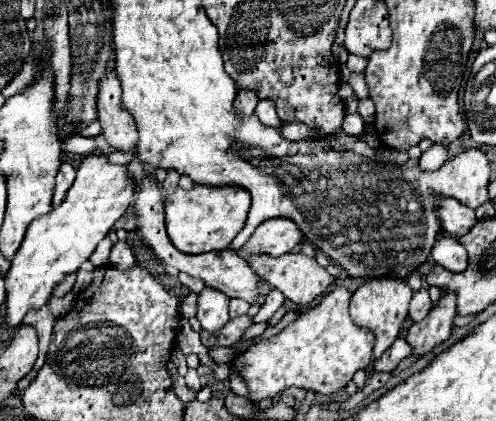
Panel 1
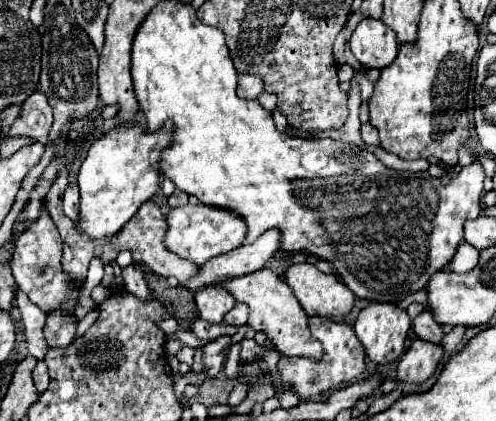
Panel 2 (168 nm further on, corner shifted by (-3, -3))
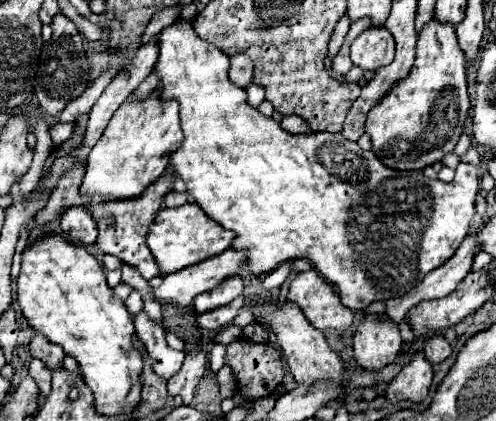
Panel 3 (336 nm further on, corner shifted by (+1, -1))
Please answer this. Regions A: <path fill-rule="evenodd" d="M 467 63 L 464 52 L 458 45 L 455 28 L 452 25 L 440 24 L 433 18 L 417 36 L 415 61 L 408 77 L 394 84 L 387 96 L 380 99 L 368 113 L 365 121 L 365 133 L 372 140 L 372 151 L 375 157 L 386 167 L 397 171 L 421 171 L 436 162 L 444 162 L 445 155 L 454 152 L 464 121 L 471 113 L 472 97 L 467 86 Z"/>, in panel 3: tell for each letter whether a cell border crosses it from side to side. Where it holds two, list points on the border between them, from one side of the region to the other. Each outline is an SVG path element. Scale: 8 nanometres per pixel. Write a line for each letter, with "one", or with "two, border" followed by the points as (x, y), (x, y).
A: one

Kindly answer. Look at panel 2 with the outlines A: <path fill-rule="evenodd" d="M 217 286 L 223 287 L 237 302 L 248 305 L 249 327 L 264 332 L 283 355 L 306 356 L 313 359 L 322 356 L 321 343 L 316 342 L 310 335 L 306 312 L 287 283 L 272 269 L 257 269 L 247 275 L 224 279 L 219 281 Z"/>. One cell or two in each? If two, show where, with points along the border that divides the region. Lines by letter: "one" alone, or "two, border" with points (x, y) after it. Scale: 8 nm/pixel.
A: one

